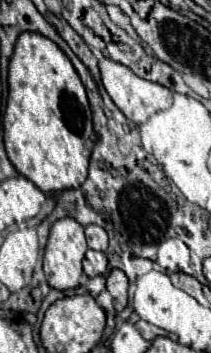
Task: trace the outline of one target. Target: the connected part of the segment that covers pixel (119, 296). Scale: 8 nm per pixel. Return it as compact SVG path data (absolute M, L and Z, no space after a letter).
M110 269L106 275L106 289L114 297L116 311L122 311L128 303L128 277L120 269Z

